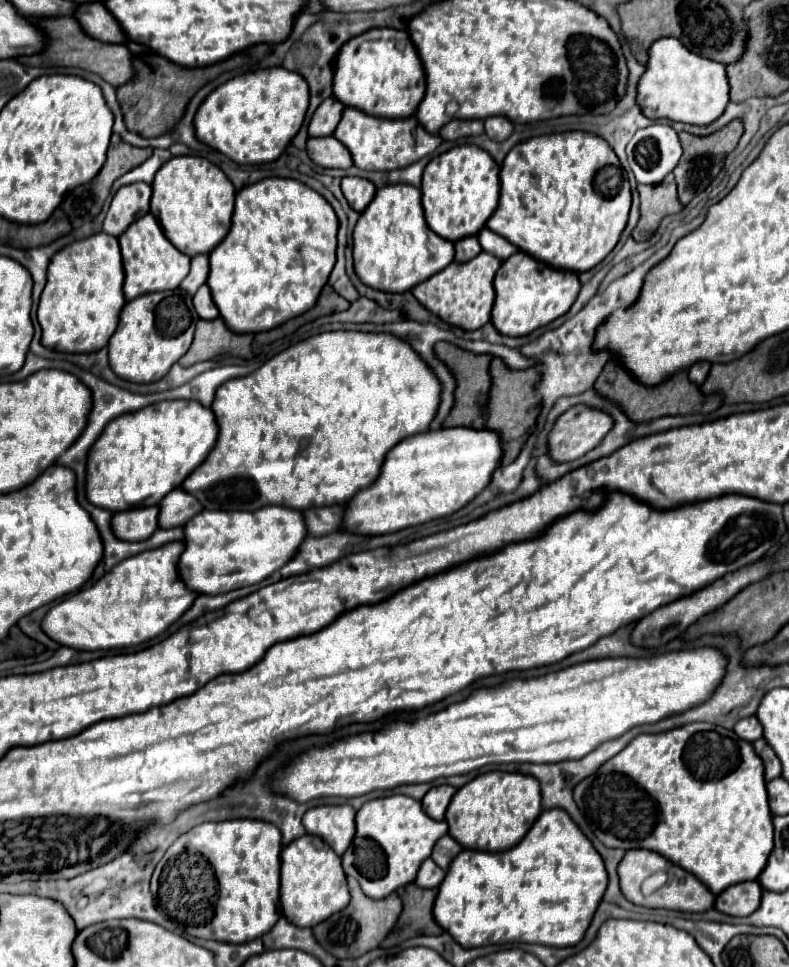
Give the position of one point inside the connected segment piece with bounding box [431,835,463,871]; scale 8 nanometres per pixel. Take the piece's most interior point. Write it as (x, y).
(446, 848)

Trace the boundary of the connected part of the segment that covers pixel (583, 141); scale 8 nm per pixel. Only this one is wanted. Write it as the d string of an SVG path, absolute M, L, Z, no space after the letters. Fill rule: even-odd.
M567 131L525 139L507 153L500 167L499 207L487 221L491 231L497 231L537 261L575 273L593 269L613 251L627 225L631 191L621 191L623 175L619 175L619 159L603 137L585 131Z

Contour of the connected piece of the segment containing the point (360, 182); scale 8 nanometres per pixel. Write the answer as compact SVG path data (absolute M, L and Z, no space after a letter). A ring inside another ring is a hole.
M343 177L341 189L349 205L359 213L371 203L375 195L375 185L369 179L361 179L361 177Z

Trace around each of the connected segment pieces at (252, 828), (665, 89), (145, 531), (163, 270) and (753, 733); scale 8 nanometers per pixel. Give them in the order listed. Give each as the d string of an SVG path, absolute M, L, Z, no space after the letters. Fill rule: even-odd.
M231 819L231 821L219 821L219 823L201 823L193 827L191 831L183 833L163 855L163 859L157 863L155 873L151 877L151 891L159 903L155 907L163 911L167 919L171 919L183 933L203 939L217 939L225 943L247 943L253 941L265 933L271 931L271 927L281 917L281 905L279 905L279 855L281 855L281 833L275 825L259 821L259 819Z
M657 39L649 47L647 69L637 83L637 105L649 119L671 119L691 125L715 121L727 107L729 83L725 65L685 49L677 39Z
M141 507L119 511L113 515L113 531L119 539L125 541L141 541L149 539L153 531L159 529L159 507Z
M147 213L133 221L127 231L119 237L121 245L121 255L123 255L123 269L125 269L125 299L131 301L139 295L153 293L153 291L167 291L177 287L189 273L189 263L191 257L183 255L179 249L173 247L173 243L165 237L161 231L157 219Z
M745 717L745 719L737 721L733 731L737 731L737 735L741 735L741 739L745 739L745 741L755 741L755 739L763 737L763 727L755 717Z

